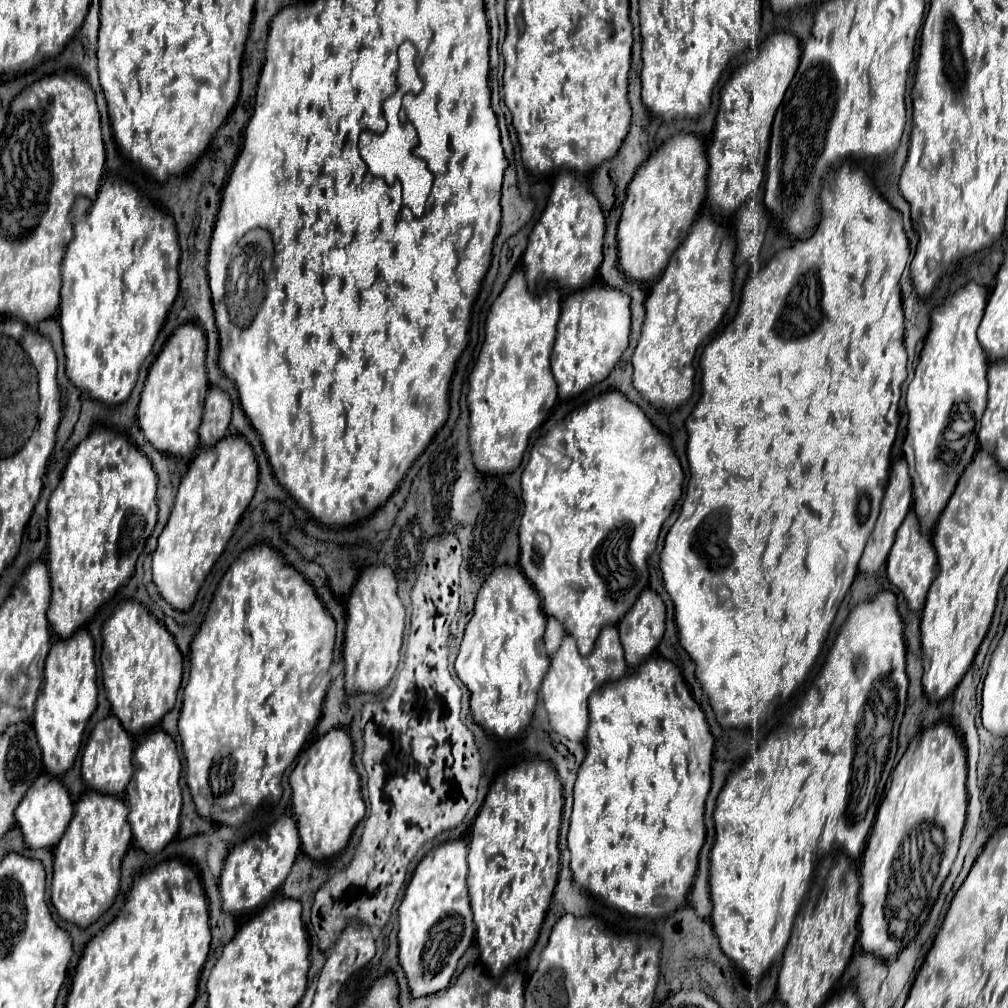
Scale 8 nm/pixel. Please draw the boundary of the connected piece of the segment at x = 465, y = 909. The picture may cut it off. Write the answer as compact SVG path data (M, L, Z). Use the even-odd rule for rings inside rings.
M447 840L425 854L399 906L399 962L413 996L447 988L457 960L473 942L475 924L467 892L467 842Z

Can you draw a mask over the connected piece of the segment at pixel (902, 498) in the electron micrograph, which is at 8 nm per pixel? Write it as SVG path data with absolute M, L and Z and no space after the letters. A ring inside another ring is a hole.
M901 458L891 466L889 484L887 484L887 490L885 490L885 496L883 496L883 502L881 502L881 512L879 512L875 530L873 530L871 538L867 540L867 546L863 550L863 556L861 556L861 562L859 562L859 572L871 576L879 570L881 564L885 564L887 554L889 554L889 550L893 546L893 540L895 540L895 532L901 526L909 508L911 508L911 478L909 478L909 472L907 472L907 462Z

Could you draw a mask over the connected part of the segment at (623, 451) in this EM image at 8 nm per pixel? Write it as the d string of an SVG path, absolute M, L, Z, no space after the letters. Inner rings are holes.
M619 390L607 391L605 394L594 397L587 405L571 412L563 422L559 422L555 428L551 428L547 432L547 436L543 436L541 440L537 440L533 444L531 460L521 474L525 512L523 512L521 524L519 524L519 542L521 542L519 566L521 566L523 574L527 576L527 580L533 584L533 588L539 592L545 614L561 620L565 630L577 640L577 648L583 656L587 656L593 650L593 644L595 644L601 628L607 624L617 624L623 618L623 614L627 612L627 608L631 608L631 604L635 602L635 596L639 596L639 592L647 586L647 580L649 580L647 558L655 550L661 524L671 516L677 500L681 498L681 486L683 486L683 470L681 470L679 460L675 458L675 450L673 450L669 438L665 434L661 434L659 428L653 426L653 422L641 412L641 408L637 404L633 404L631 400L627 400L627 396L621 394ZM553 452L563 454L565 460L555 464Z

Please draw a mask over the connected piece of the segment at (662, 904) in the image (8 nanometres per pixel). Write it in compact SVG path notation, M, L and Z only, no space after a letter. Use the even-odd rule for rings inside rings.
M651 656L647 658L639 668L629 670L623 678L615 682L607 682L599 686L589 700L589 730L585 738L585 750L587 756L579 768L579 776L575 780L575 804L571 814L571 826L569 826L569 852L571 852L571 872L573 880L587 892L601 896L609 906L617 908L619 912L627 912L633 916L667 916L679 906L687 902L687 894L691 890L695 872L697 872L697 856L705 840L705 824L703 824L703 810L705 810L705 798L711 788L711 758L713 758L713 736L709 732L709 724L705 720L705 714L697 700L691 696L681 670L663 656Z

